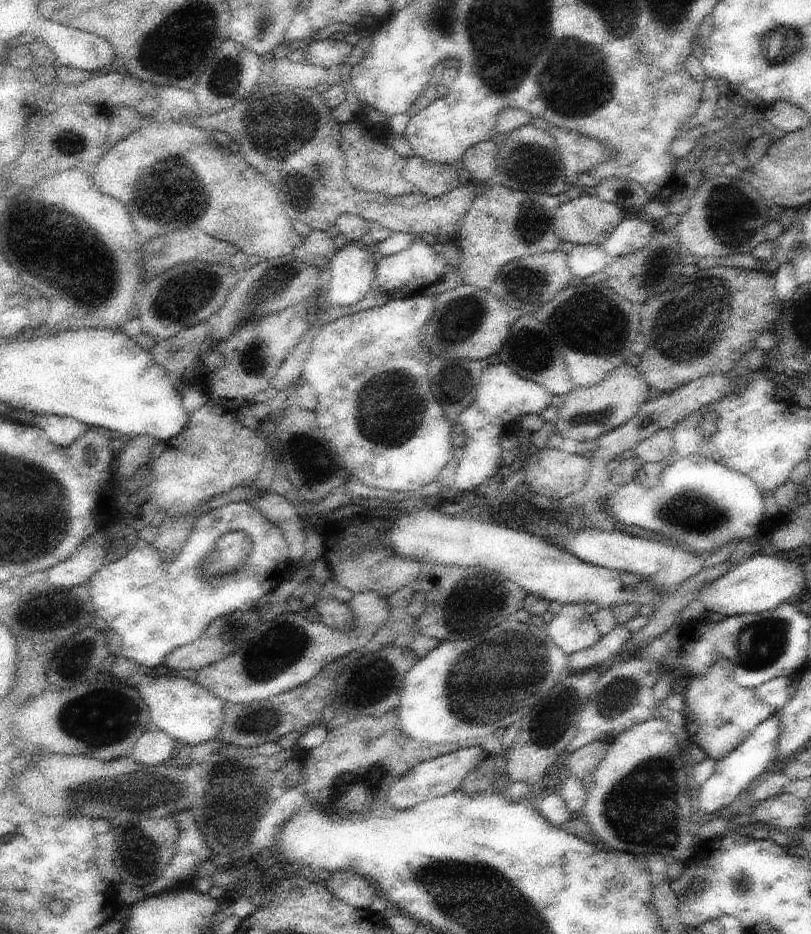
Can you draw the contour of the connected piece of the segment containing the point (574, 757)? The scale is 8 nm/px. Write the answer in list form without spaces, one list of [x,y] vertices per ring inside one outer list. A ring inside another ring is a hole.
[[[602,741],[591,742],[570,754],[566,765],[571,770],[572,775],[582,781],[586,774],[594,774],[598,770],[608,749],[609,746]]]

